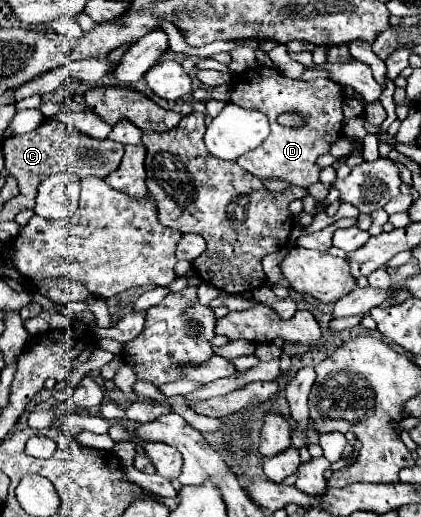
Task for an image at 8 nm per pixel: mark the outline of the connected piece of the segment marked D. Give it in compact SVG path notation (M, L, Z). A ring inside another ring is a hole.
M254 68L246 70L234 78L234 88L230 92L230 102L248 110L258 110L270 120L270 136L256 150L240 156L238 164L256 176L258 180L284 180L294 186L308 188L320 176L316 158L326 154L330 144L342 134L342 92L340 86L328 78L316 78L310 82L292 80L276 72L276 68ZM284 112L300 112L306 120L302 128L284 128L276 118Z

